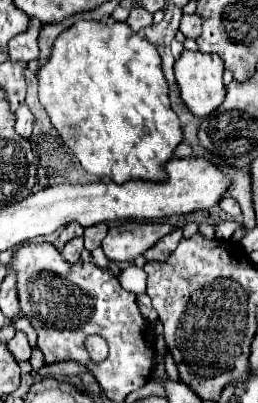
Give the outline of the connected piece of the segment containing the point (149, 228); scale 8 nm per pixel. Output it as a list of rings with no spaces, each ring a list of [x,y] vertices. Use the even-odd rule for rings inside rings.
[[[129,221],[113,225],[103,239],[103,251],[107,259],[117,263],[131,263],[137,255],[143,255],[151,245],[161,237],[171,233],[175,227],[167,223],[149,223],[149,221]]]

